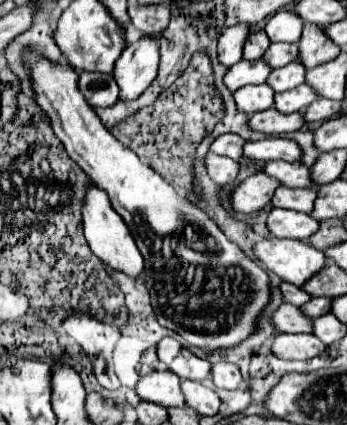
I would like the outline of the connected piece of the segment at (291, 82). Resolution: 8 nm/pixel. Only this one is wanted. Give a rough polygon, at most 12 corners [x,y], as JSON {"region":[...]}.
{"region":[[298,61],[274,69],[266,83],[274,91],[296,89],[306,69]]}

